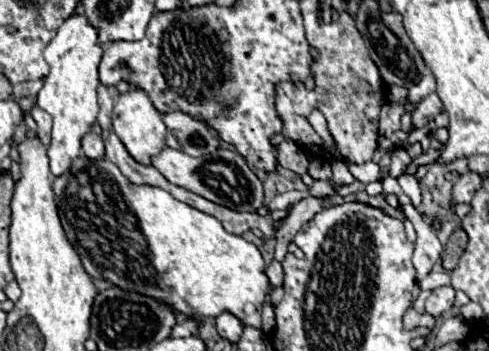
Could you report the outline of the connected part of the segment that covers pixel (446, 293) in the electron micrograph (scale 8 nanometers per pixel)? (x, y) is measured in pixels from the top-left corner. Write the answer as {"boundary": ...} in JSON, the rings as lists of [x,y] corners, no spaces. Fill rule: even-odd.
{"boundary":[[[450,285],[438,287],[432,289],[430,297],[426,299],[426,313],[440,317],[446,309],[452,309],[452,305],[454,305],[454,289]]]}

